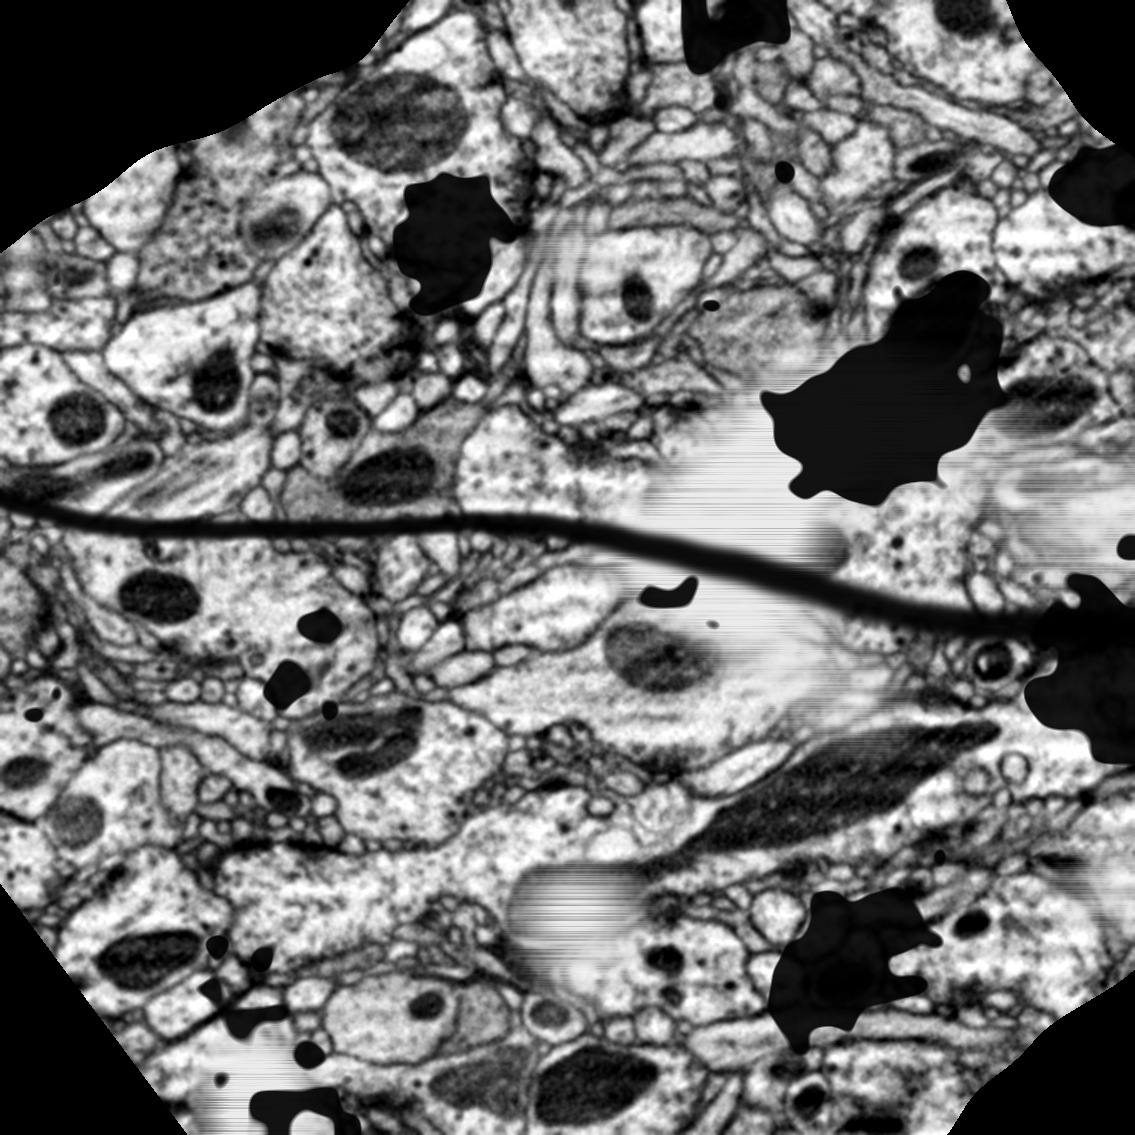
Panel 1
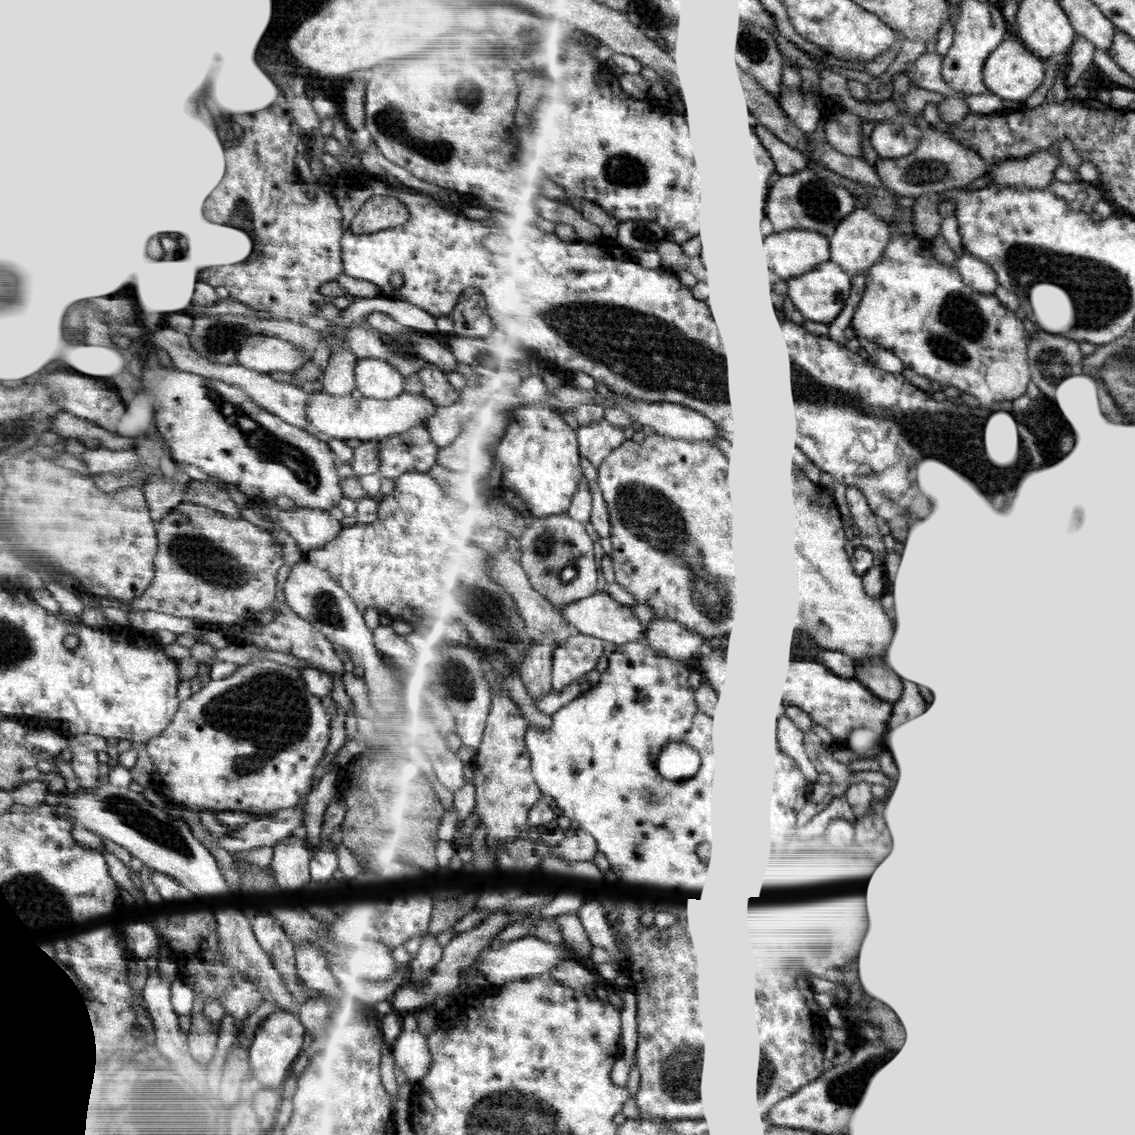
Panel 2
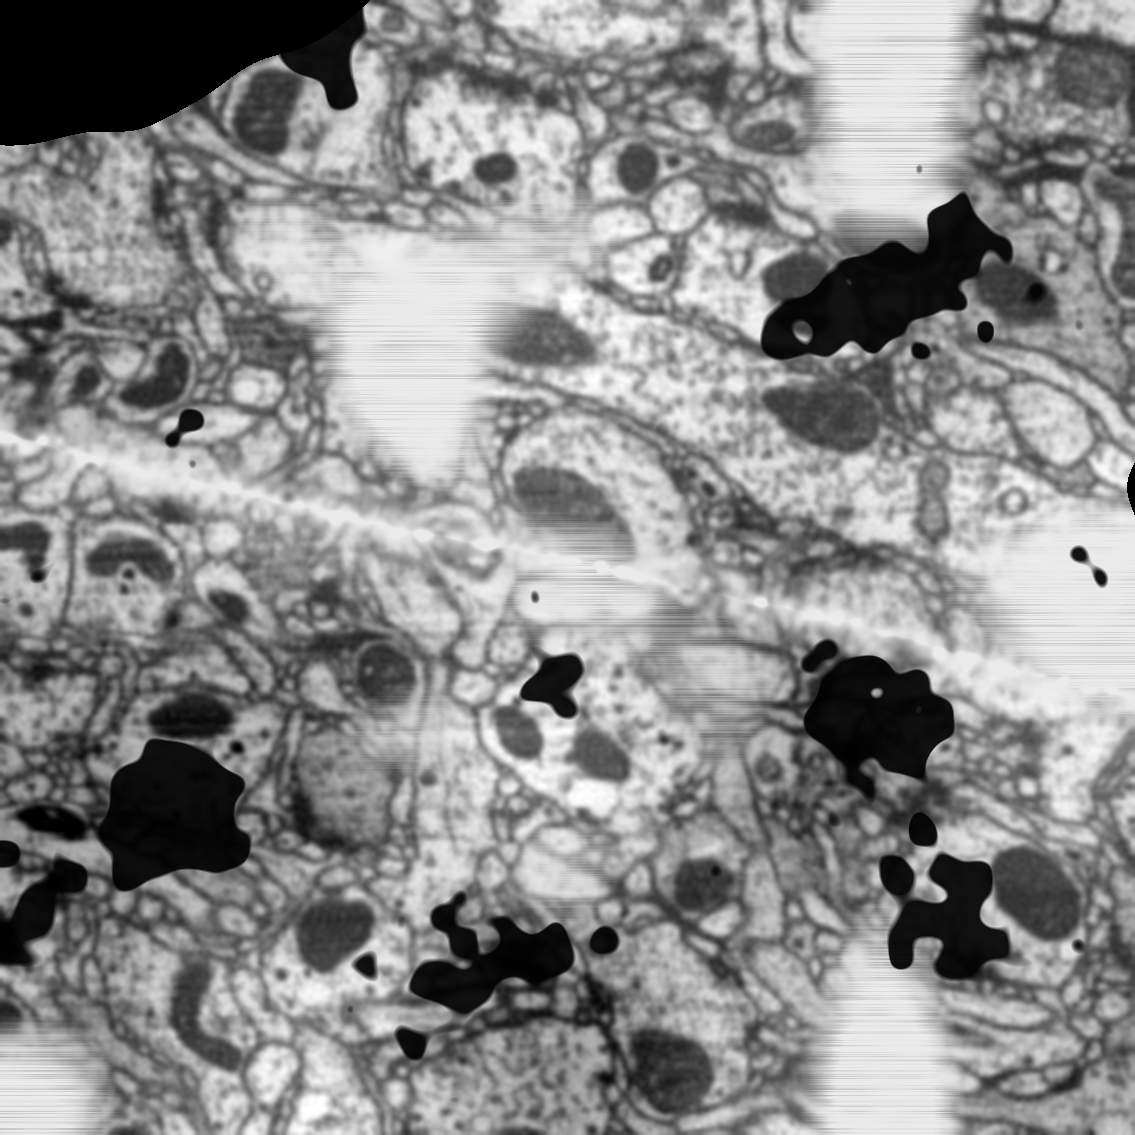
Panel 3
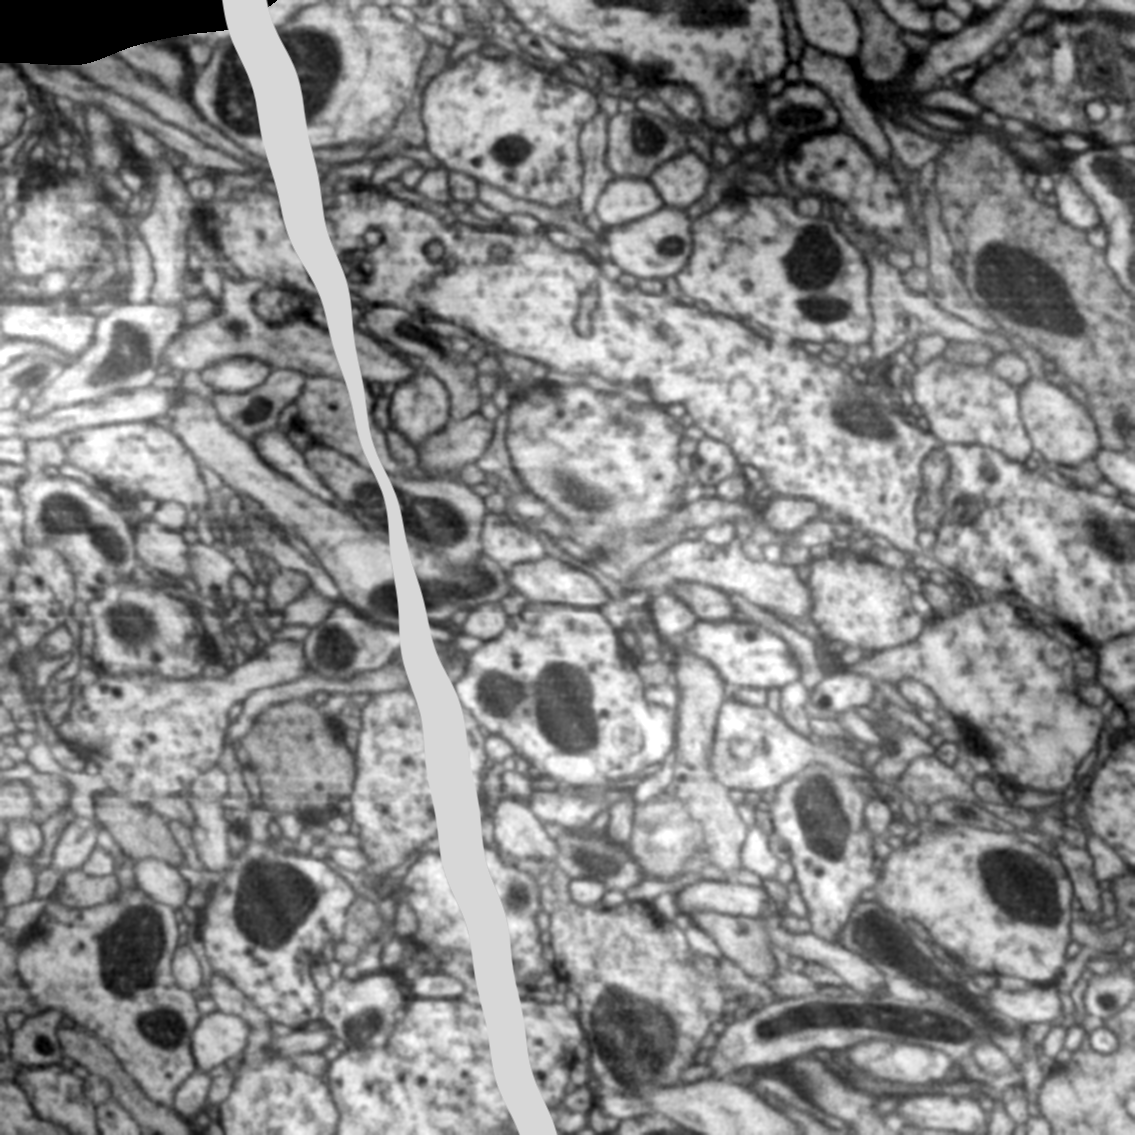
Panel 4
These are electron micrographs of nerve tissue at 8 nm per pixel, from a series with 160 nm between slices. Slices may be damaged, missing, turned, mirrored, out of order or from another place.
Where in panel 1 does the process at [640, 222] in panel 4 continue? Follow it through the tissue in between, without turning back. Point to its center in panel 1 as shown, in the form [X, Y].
[776, 914]

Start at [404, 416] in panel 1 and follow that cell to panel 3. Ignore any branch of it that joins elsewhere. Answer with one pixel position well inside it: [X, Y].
[721, 924]

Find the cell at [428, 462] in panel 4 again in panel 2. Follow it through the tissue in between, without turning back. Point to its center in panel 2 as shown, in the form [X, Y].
[598, 441]

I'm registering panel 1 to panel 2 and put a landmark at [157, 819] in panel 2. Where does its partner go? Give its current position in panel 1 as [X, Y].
[947, 167]

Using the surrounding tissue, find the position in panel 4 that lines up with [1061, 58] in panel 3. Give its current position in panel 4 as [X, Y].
[1080, 50]

